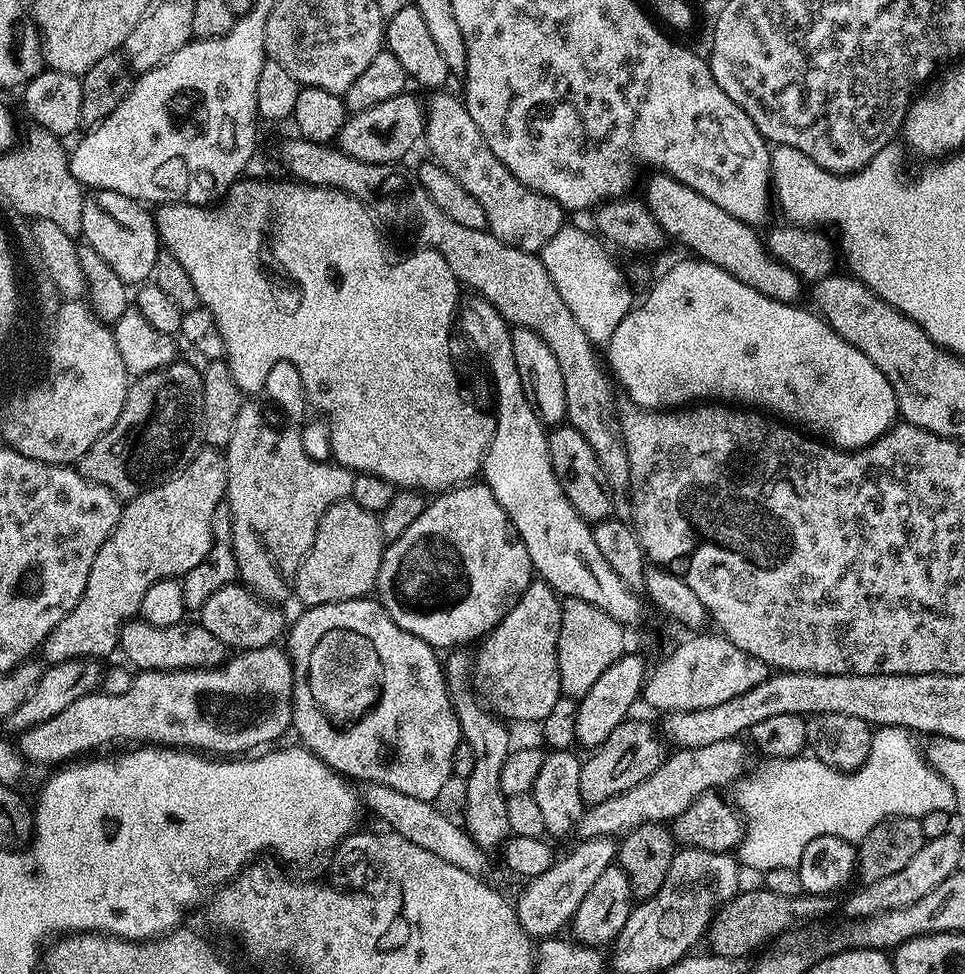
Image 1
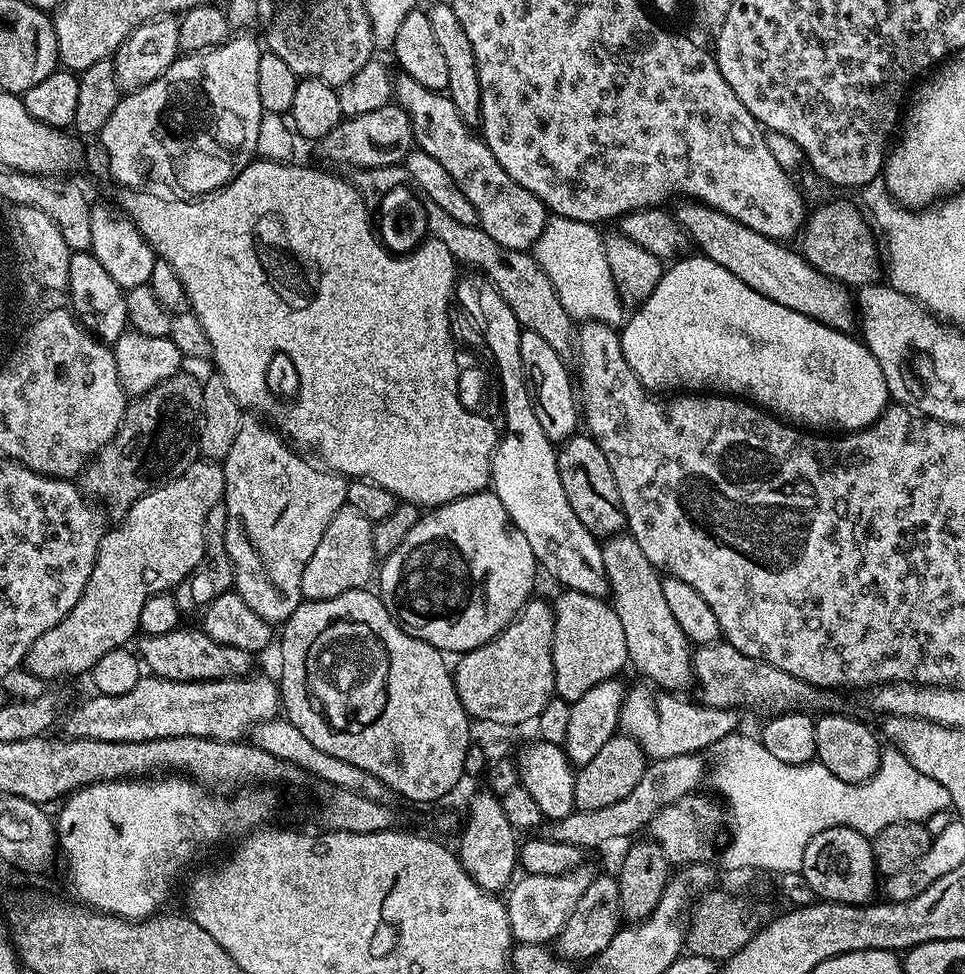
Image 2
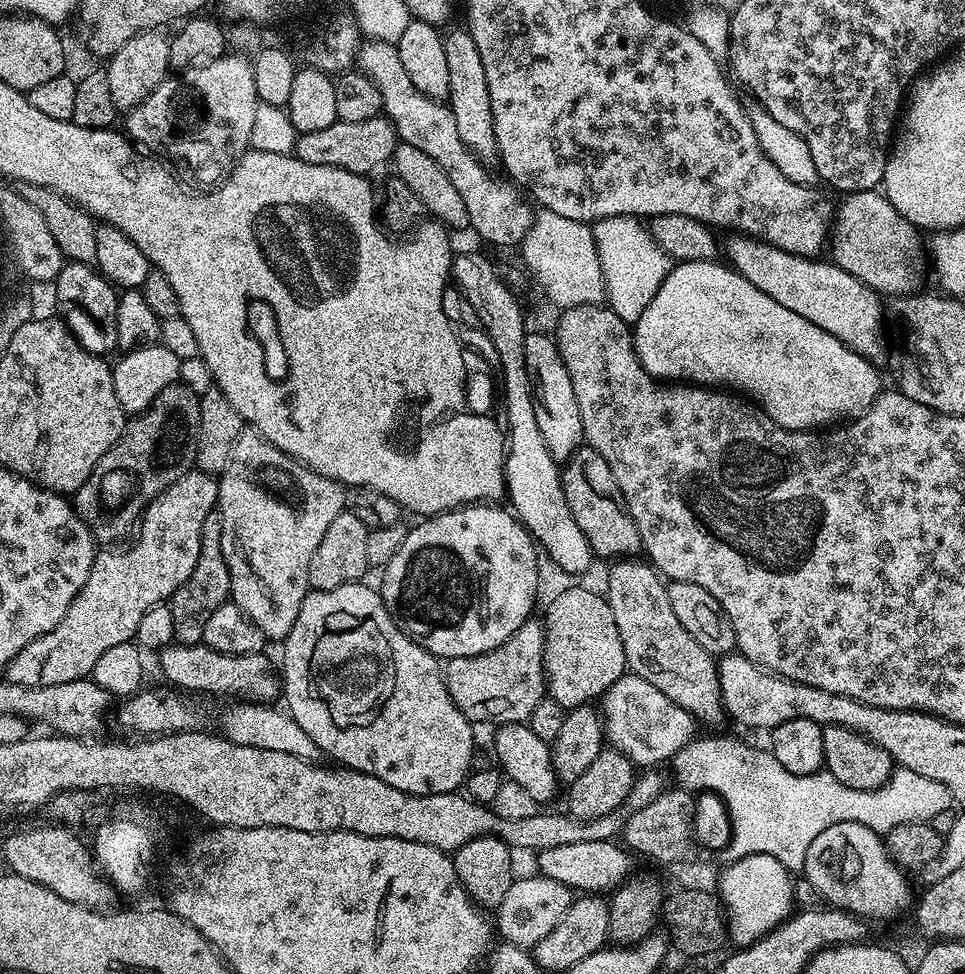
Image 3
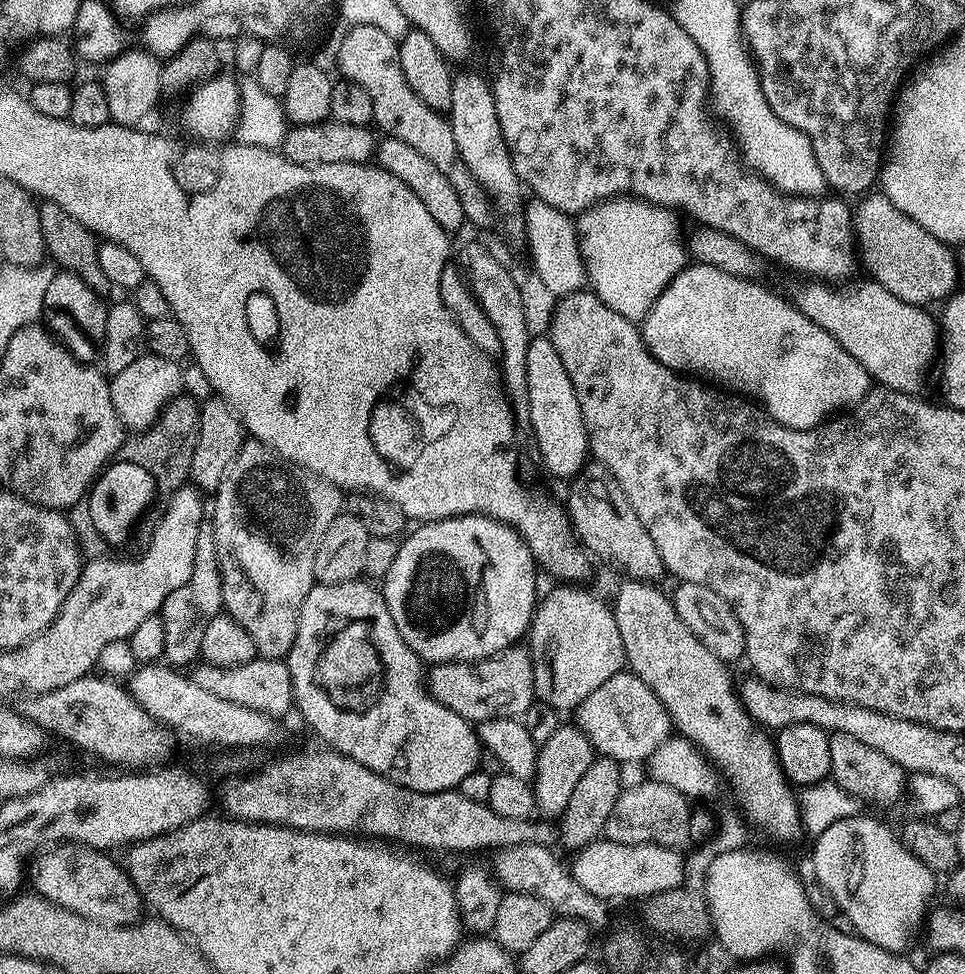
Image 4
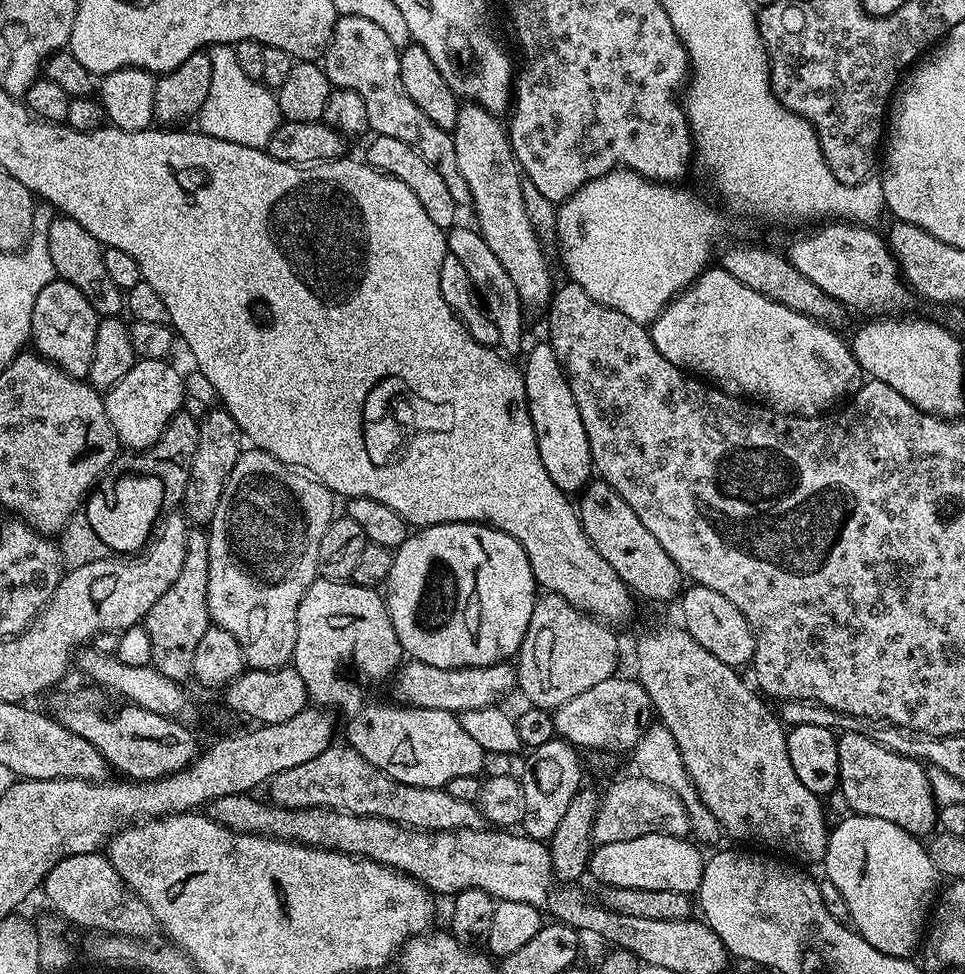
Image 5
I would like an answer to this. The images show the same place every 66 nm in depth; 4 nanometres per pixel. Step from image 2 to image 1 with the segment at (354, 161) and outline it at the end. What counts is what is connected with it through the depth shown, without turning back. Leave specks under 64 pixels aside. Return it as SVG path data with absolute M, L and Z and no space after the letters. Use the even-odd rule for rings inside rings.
M405 90L398 94L398 98L390 98L386 102L378 102L378 106L370 106L370 110L351 113L345 119L340 133L336 135L335 143L340 151L350 154L350 158L358 158L358 162L395 164L403 161L403 156L416 143L419 145L423 141L425 115L425 101L411 96L411 91Z

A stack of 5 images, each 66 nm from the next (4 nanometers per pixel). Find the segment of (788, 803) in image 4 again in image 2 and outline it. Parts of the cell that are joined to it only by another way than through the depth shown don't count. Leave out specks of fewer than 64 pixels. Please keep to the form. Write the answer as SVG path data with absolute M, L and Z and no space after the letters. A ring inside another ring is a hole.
M617 534L615 536L607 537L601 543L600 549L602 550L602 562L606 570L606 578L608 579L608 590L610 593L610 603L615 608L618 614L618 622L622 622L622 630L626 633L626 650L628 651L628 659L631 667L636 667L642 675L645 676L645 681L651 682L657 689L667 690L673 694L679 693L680 688L684 688L687 684L693 683L694 677L692 675L692 657L690 655L690 642L686 638L686 634L682 634L682 626L678 626L678 621L674 619L674 614L670 614L670 606L666 602L666 598L662 595L661 573L650 562L650 558L646 558L646 554L642 554L642 546L638 546L638 542L630 534Z

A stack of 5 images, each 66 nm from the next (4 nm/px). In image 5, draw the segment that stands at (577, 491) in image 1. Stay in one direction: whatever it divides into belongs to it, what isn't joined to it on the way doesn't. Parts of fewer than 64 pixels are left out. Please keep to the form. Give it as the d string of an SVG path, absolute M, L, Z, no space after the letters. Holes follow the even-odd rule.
M599 478L593 479L588 487L578 496L578 511L582 530L586 538L602 554L606 562L610 562L614 574L622 578L626 587L632 589L637 597L645 596L648 600L675 601L682 592L682 573L680 567L662 550L658 538L638 522L638 514L622 502L622 498L610 485Z

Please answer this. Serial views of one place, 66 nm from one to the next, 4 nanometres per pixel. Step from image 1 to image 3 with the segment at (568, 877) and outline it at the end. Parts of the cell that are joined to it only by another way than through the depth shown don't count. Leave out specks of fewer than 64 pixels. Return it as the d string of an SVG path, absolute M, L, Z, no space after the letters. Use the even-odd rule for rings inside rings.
M539 874L531 875L521 880L520 877L513 879L510 890L506 890L506 898L502 898L502 906L494 910L494 928L499 939L505 944L529 950L564 920L566 910L570 910L574 899L573 889L562 882Z

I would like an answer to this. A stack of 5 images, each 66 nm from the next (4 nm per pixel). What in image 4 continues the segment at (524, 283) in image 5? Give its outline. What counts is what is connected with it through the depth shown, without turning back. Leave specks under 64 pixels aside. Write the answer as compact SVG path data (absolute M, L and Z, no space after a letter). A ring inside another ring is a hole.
M457 71L452 78L454 94L447 112L454 130L454 143L458 145L460 161L474 174L476 181L492 199L492 207L508 219L508 232L517 238L524 234L524 204L520 200L522 185L514 170L512 155L506 138L502 138L502 126L498 126L498 110L494 106L494 94L489 77L475 76L472 72Z

